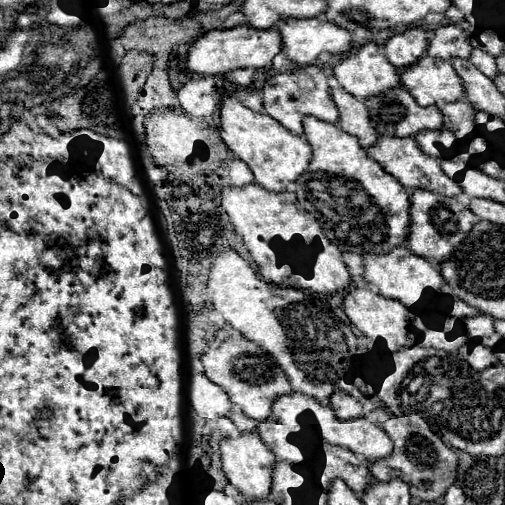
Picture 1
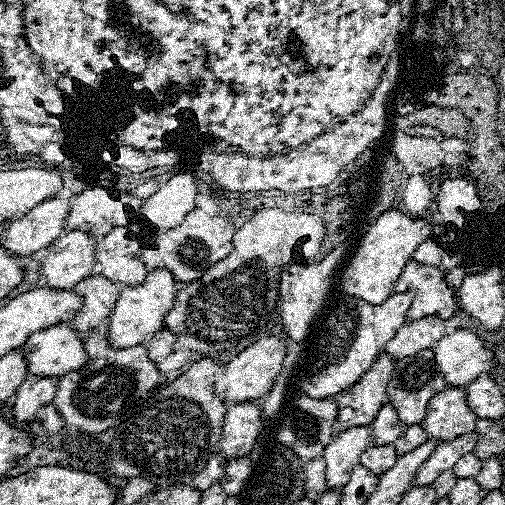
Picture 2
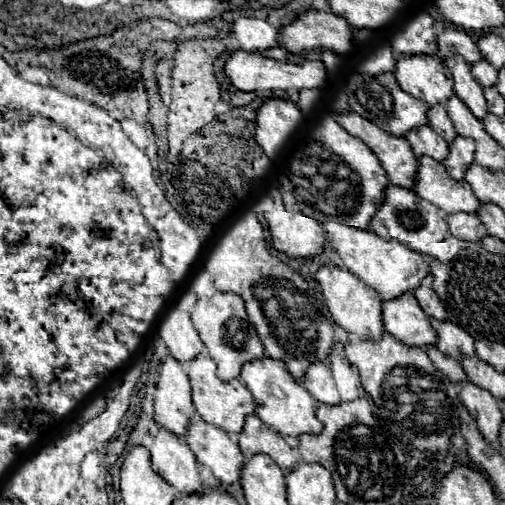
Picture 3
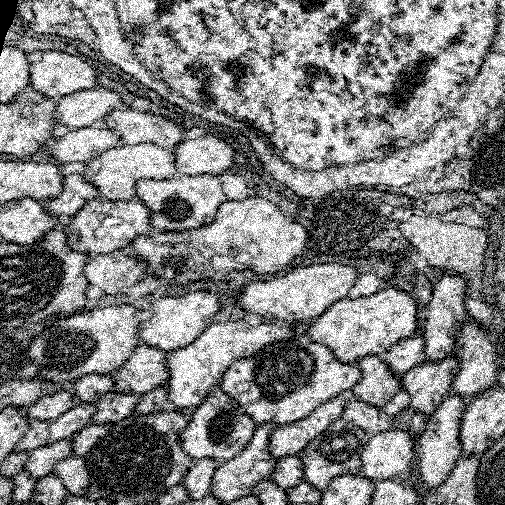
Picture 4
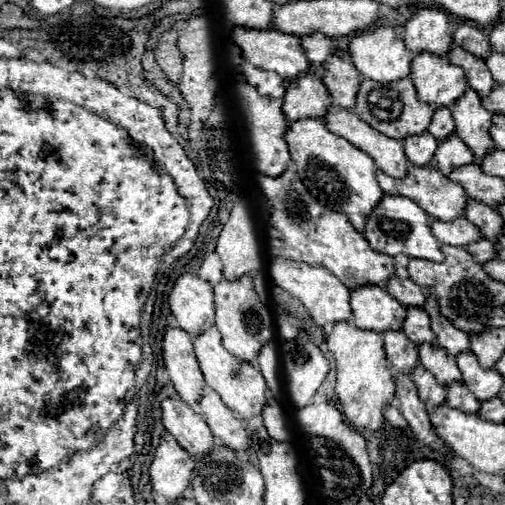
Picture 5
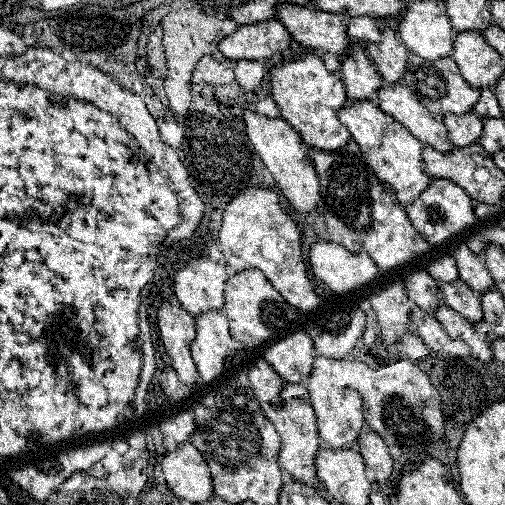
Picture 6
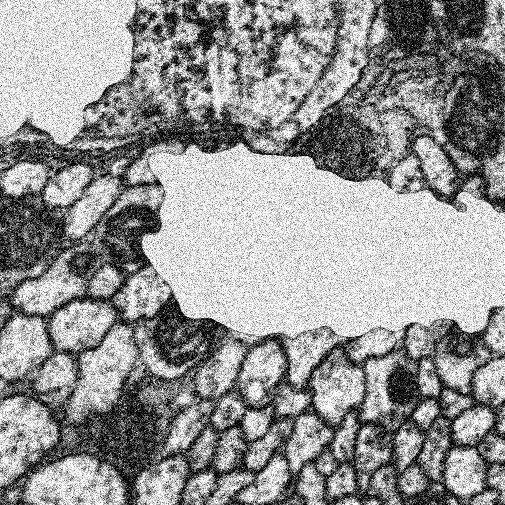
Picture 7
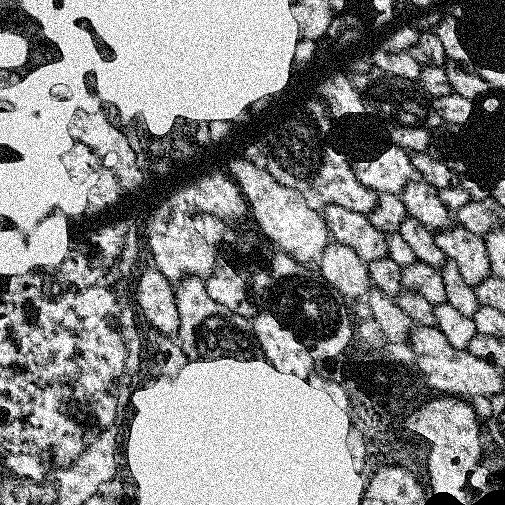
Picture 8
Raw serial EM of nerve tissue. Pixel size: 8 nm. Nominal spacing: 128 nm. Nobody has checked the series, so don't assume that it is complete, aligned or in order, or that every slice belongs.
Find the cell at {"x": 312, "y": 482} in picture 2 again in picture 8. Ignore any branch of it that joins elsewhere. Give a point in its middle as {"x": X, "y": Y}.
{"x": 438, "y": 173}

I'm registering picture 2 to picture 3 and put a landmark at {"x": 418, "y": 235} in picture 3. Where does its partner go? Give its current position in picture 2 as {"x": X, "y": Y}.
{"x": 301, "y": 425}

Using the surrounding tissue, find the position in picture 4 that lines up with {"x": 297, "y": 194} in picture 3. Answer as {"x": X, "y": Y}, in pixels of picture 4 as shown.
{"x": 264, "y": 341}

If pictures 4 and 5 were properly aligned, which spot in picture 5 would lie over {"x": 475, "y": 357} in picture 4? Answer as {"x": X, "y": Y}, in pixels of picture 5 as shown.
{"x": 247, "y": 18}

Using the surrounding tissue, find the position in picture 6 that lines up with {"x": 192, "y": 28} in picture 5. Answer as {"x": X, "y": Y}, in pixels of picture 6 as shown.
{"x": 185, "y": 25}

